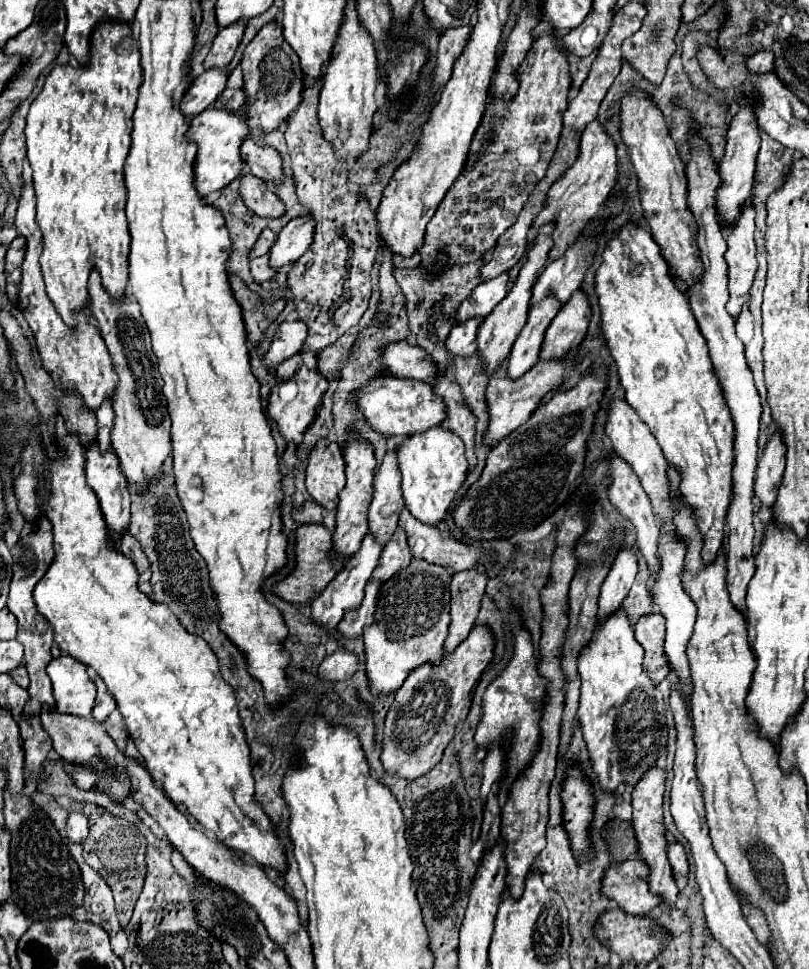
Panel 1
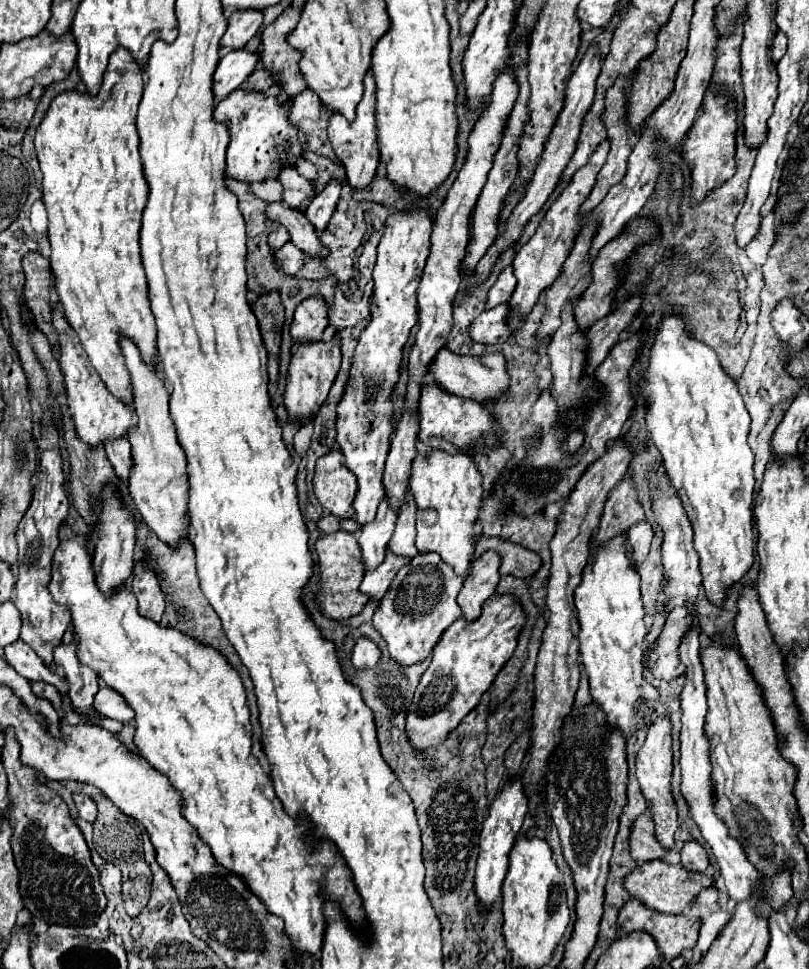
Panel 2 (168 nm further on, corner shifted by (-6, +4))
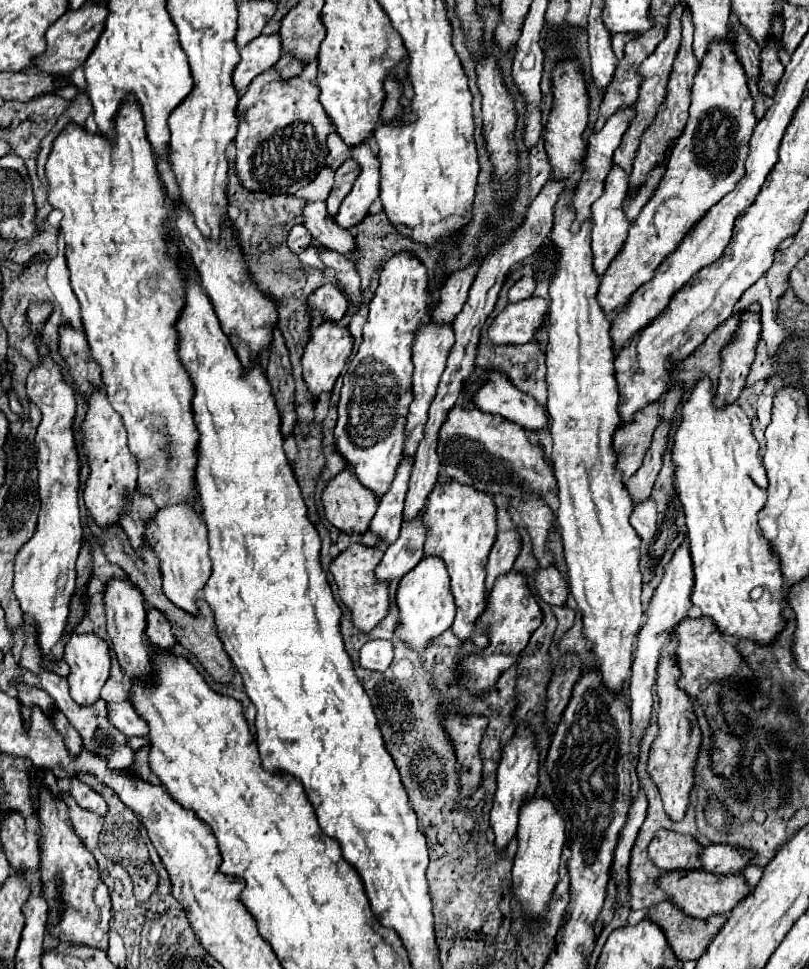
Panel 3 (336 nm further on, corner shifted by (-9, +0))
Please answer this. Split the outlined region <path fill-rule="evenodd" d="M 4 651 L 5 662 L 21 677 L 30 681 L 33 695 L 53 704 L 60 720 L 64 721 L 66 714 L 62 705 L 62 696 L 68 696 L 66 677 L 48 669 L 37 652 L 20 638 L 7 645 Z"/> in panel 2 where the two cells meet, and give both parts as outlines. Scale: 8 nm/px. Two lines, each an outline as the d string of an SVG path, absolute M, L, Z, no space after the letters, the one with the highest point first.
M19 640L4 648L5 662L27 681L48 683L62 696L68 696L66 677L46 667L30 645Z
M42 681L30 682L30 686L33 695L53 704L55 711L59 714L60 720L64 721L66 714L62 705L62 695L57 692L57 689L48 685L48 683L43 683Z

